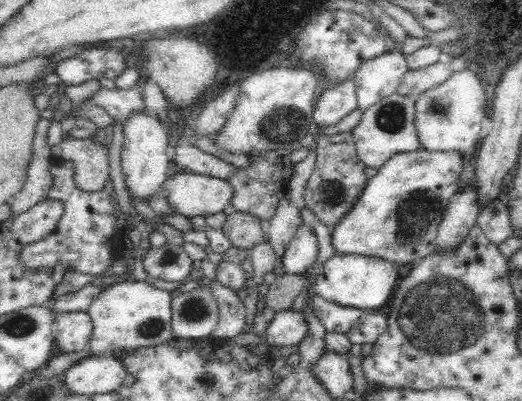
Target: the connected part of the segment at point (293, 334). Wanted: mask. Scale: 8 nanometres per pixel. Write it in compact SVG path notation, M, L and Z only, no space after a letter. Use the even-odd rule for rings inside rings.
M278 310L266 328L266 337L272 346L293 346L301 344L305 331L306 322L302 311Z

